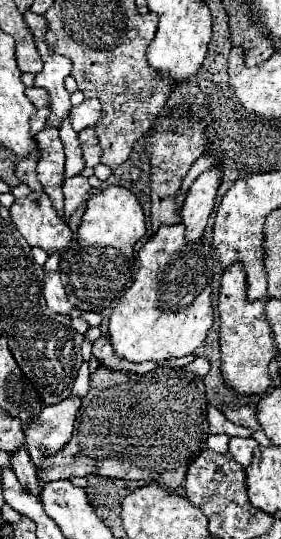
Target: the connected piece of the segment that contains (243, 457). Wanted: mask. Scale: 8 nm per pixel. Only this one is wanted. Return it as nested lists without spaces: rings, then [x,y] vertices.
[[[231,438],[229,442],[229,454],[233,456],[233,460],[237,460],[243,468],[247,468],[251,464],[253,458],[253,450],[257,448],[257,440],[253,438]]]

